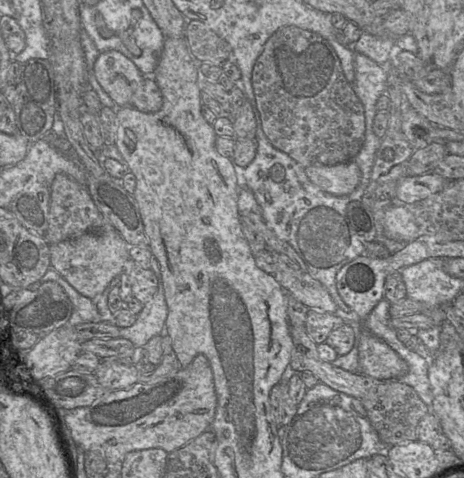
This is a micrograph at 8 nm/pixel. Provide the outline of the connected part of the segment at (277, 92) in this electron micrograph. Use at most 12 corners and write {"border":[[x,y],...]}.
{"border":[[284,26],[256,121],[305,168],[355,159],[365,109],[325,38]]}

